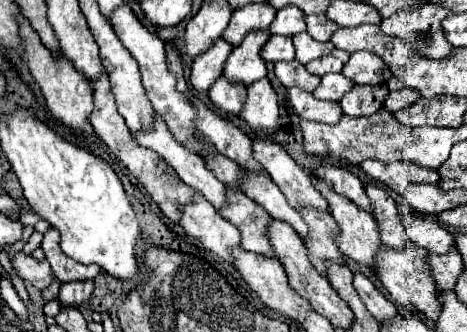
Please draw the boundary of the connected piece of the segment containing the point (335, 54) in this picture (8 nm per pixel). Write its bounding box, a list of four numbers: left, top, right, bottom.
[306,48,350,76]

